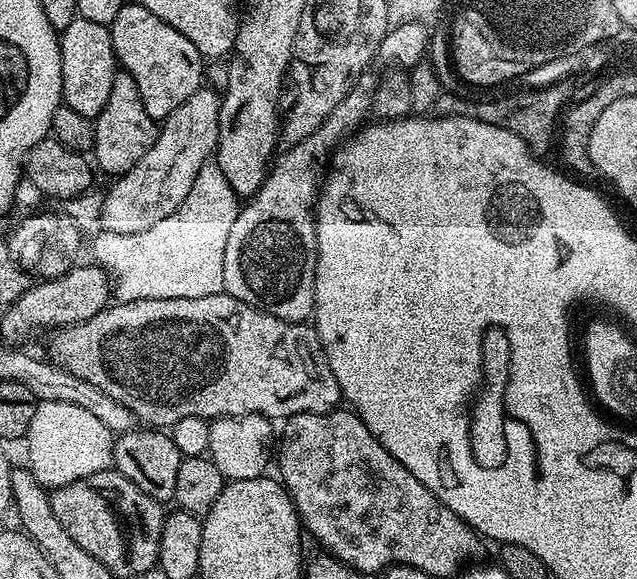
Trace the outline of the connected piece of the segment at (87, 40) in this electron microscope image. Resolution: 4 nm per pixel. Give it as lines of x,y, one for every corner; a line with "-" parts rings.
78,16
75,21
68,23
66,29
61,30
58,46
60,47
60,59
62,60
62,100
64,104
72,107
72,111
80,111
80,115
85,117
91,119
98,117
100,111
104,111
104,107
108,103
114,74
119,72
120,69
118,59
114,55
112,35
109,28

